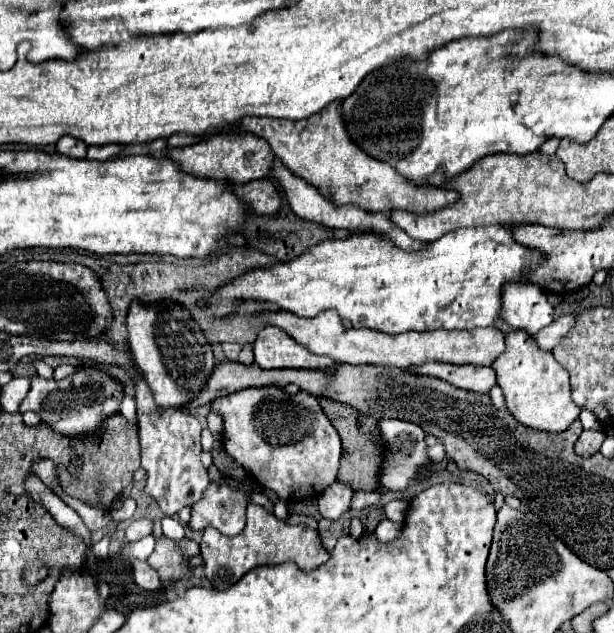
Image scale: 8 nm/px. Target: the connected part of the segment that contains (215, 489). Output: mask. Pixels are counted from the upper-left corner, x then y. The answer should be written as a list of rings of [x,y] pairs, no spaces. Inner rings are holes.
[[[212,482],[202,500],[192,506],[192,518],[188,526],[192,530],[204,530],[206,526],[214,526],[226,536],[236,536],[246,524],[246,500],[248,494]]]

